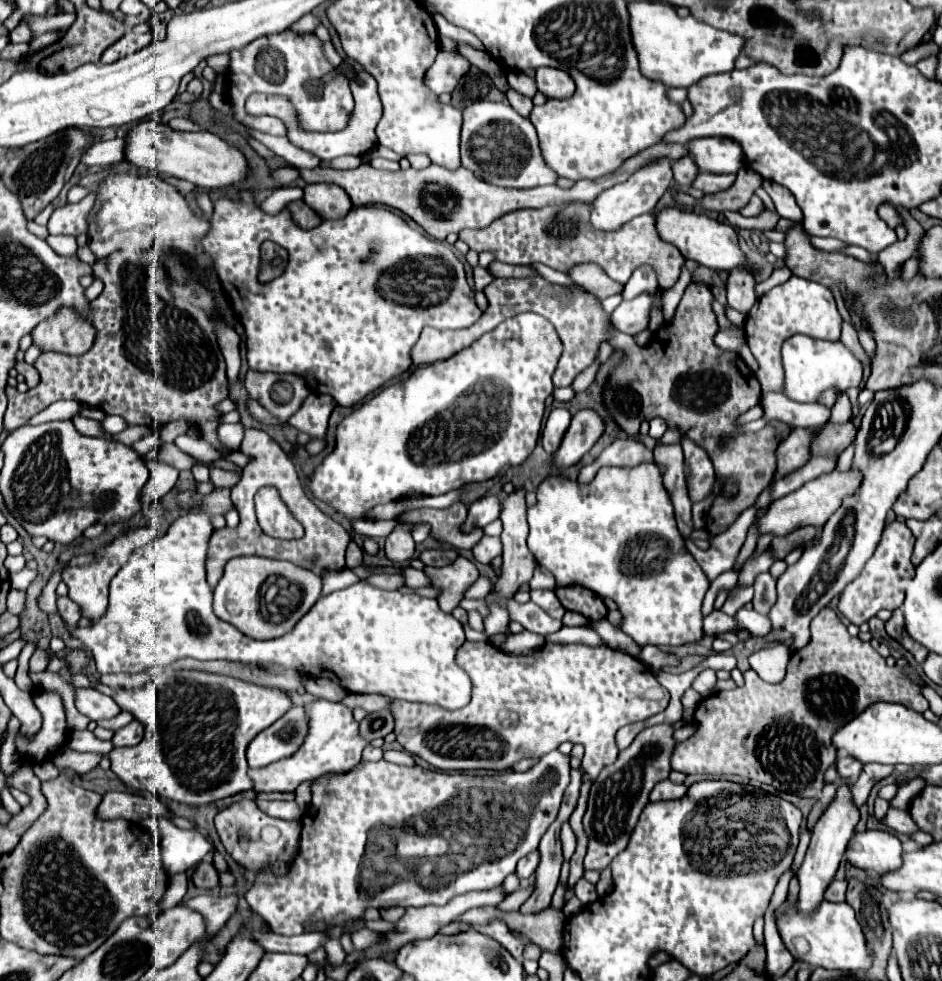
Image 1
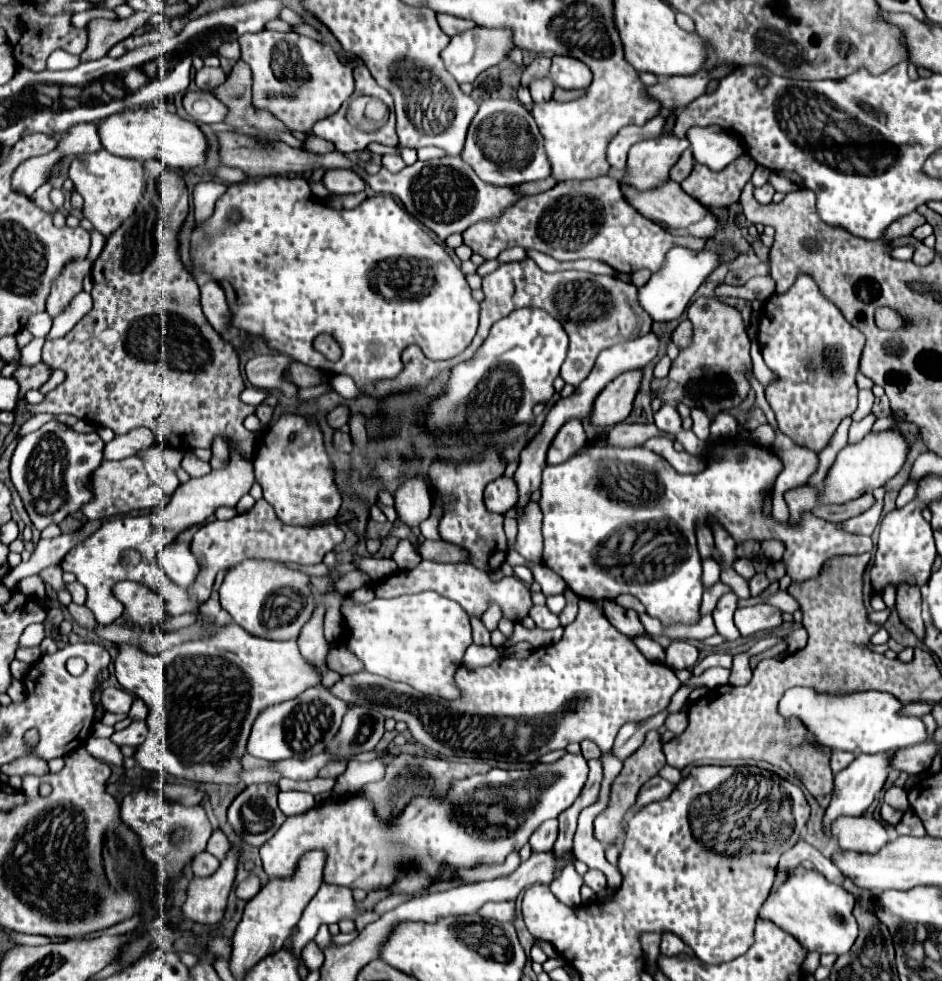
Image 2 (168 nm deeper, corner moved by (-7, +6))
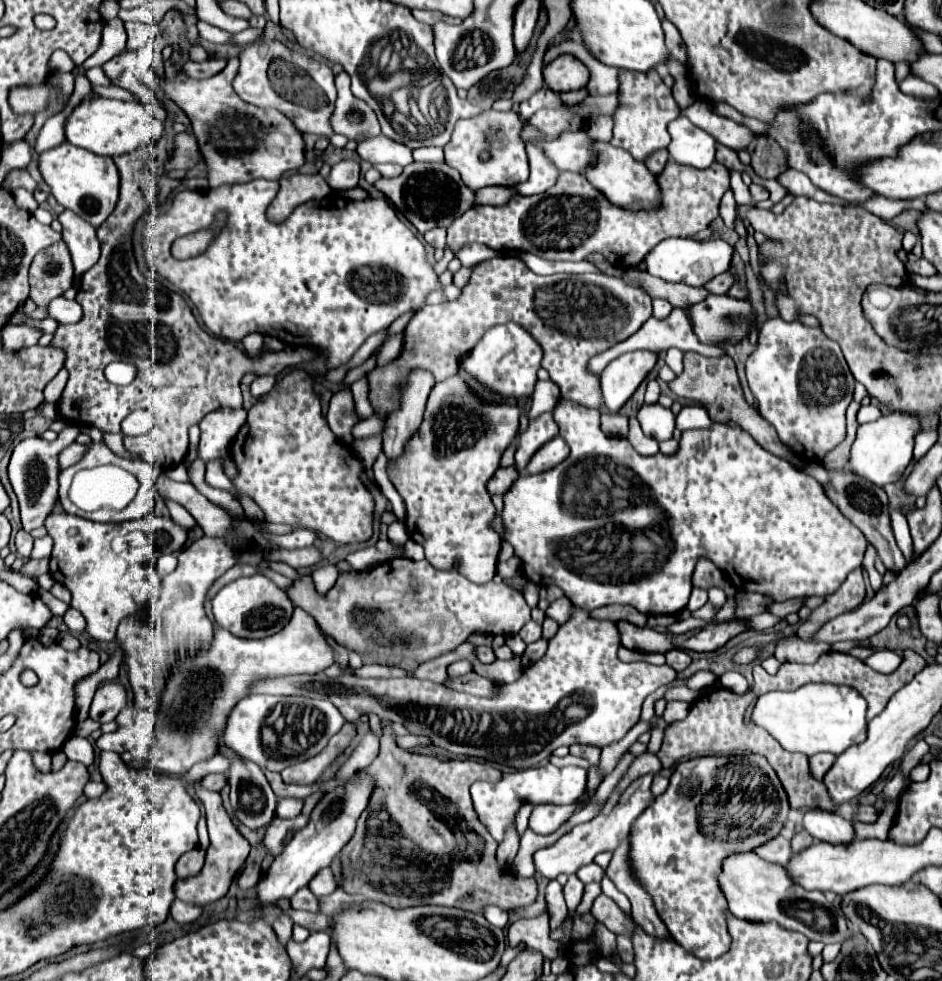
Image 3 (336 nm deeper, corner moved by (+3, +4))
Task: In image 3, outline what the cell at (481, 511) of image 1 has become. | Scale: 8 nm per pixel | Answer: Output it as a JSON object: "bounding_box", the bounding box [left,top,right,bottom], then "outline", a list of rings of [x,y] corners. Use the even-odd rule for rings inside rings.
{"bounding_box":[489,465,519,495],"outline":[[[511,465],[511,467],[499,467],[497,471],[495,471],[495,475],[491,477],[491,481],[489,481],[489,493],[499,493],[499,495],[503,495],[511,485],[513,485],[513,481],[519,477],[519,471],[517,471],[517,467],[515,465]]]}

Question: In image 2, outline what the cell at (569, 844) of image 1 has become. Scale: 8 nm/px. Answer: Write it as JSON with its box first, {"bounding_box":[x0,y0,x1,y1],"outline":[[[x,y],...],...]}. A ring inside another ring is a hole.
{"bounding_box":[551,863,583,907],"outline":[[[569,863],[569,865],[563,869],[559,881],[555,879],[555,881],[551,883],[553,895],[555,895],[561,903],[565,903],[567,907],[579,907],[579,905],[581,905],[581,893],[579,893],[581,887],[583,887],[583,877],[575,871],[575,865],[573,865],[573,863]]]}

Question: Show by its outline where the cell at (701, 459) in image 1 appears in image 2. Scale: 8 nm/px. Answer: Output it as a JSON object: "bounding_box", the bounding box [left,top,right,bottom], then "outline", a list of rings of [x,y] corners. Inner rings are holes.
{"bounding_box":[691,409,711,441],"outline":[[[691,409],[691,419],[693,419],[693,433],[695,433],[701,441],[705,441],[705,439],[709,437],[709,425],[711,425],[711,421],[709,421],[707,415],[705,415],[705,411],[701,411],[701,409]]]}

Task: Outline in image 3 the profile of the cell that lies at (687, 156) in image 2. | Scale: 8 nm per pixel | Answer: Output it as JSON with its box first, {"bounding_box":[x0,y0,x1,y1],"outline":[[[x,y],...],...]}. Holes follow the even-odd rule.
{"bounding_box":[645,149,669,175],"outline":[[[661,149],[661,151],[655,151],[653,155],[649,155],[649,159],[645,159],[645,165],[649,167],[649,171],[651,171],[653,175],[657,175],[657,173],[663,171],[667,159],[669,159],[667,149]]]}

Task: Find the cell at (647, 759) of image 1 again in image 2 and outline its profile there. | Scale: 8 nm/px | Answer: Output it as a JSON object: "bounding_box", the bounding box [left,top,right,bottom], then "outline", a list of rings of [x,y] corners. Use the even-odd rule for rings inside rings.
{"bounding_box":[595,731,665,847],"outline":[[[649,731],[645,735],[645,743],[631,755],[625,759],[621,773],[615,777],[615,781],[611,783],[611,791],[609,791],[609,805],[603,813],[599,813],[595,817],[595,837],[605,845],[605,847],[619,847],[623,843],[625,831],[623,831],[623,823],[631,811],[631,807],[635,805],[635,799],[639,795],[639,789],[645,785],[645,781],[649,781],[653,775],[659,775],[659,771],[665,765],[665,755],[663,755],[663,741],[661,741],[661,733],[659,731]]]}

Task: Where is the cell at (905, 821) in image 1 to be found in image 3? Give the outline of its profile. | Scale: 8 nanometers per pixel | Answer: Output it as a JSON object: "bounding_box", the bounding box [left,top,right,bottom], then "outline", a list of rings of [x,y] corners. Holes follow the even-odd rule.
{"bounding_box":[855,805,877,823],"outline":[[[857,805],[857,815],[855,815],[857,821],[863,821],[863,823],[873,823],[877,819],[877,813],[871,805]]]}

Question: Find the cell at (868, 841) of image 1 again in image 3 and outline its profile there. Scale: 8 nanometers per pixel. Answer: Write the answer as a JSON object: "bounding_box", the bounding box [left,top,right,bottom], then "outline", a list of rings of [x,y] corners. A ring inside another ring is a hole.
{"bounding_box":[803,809,855,843],"outline":[[[809,809],[803,817],[803,827],[819,841],[827,843],[851,843],[855,831],[851,821],[843,819],[839,813],[825,809]]]}

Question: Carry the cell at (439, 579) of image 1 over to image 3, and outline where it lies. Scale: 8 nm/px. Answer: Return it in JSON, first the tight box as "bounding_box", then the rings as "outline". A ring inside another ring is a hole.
{"bounding_box":[287,557,531,663],"outline":[[[401,557],[401,559],[385,561],[385,563],[381,563],[381,565],[375,565],[373,569],[367,569],[367,571],[343,571],[343,573],[339,575],[337,583],[335,583],[325,595],[317,593],[311,575],[303,575],[303,577],[299,577],[299,579],[293,579],[293,585],[287,589],[287,595],[293,599],[293,605],[297,605],[297,607],[305,609],[309,615],[313,615],[315,621],[321,625],[321,629],[323,629],[329,637],[333,637],[333,639],[337,641],[337,645],[347,647],[347,649],[355,651],[357,655],[363,655],[363,651],[377,651],[377,655],[381,655],[381,659],[389,659],[389,663],[397,663],[397,659],[417,659],[417,663],[425,663],[425,661],[429,661],[429,659],[435,659],[435,657],[439,657],[439,655],[443,655],[443,653],[455,649],[455,647],[461,645],[471,633],[481,631],[481,633],[491,635],[491,637],[495,637],[495,635],[505,635],[505,637],[507,637],[507,635],[517,633],[525,623],[531,621],[531,607],[525,603],[525,599],[523,599],[521,593],[509,589],[507,585],[503,585],[503,583],[497,585],[497,583],[493,583],[493,581],[491,581],[491,583],[485,583],[485,585],[477,585],[477,583],[471,583],[469,579],[465,579],[463,575],[459,575],[457,571],[439,571],[439,569],[431,567],[429,561],[411,561],[411,559],[403,559],[403,557]],[[367,611],[373,611],[373,613],[375,613],[371,625],[367,625]]]}

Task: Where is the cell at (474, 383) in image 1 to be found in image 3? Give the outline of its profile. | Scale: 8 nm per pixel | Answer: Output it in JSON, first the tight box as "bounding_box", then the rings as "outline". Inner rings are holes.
{"bounding_box":[463,323,543,399],"outline":[[[505,323],[491,327],[481,337],[481,341],[471,351],[471,357],[463,363],[463,369],[467,369],[473,377],[477,377],[493,391],[517,399],[533,393],[533,387],[537,383],[537,369],[541,367],[541,357],[543,357],[541,347],[521,325]]]}

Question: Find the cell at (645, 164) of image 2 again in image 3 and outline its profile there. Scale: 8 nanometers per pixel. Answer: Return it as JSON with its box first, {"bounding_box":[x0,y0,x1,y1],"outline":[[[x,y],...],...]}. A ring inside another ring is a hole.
{"bounding_box":[611,69,679,161],"outline":[[[619,69],[619,105],[613,113],[613,139],[611,145],[621,147],[633,155],[633,159],[643,161],[647,155],[651,155],[657,149],[665,149],[671,141],[667,133],[667,125],[679,117],[679,107],[671,95],[671,89],[663,83],[659,73],[647,71],[623,71]]]}

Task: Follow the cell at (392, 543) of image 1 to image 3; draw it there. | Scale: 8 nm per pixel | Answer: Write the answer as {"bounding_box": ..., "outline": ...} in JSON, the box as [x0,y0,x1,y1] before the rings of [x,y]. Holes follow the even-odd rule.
{"bounding_box":[383,371,433,459],"outline":[[[413,371],[409,375],[409,387],[405,387],[405,395],[401,395],[401,407],[391,411],[383,429],[383,451],[387,459],[395,459],[403,453],[405,441],[419,429],[425,403],[429,397],[433,383],[433,375],[429,371]]]}

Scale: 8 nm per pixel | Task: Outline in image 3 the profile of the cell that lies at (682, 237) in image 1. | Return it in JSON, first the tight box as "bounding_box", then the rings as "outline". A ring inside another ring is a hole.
{"bounding_box":[585,141,659,209],"outline":[[[595,141],[593,151],[597,151],[597,159],[593,159],[593,167],[585,169],[585,177],[593,187],[597,187],[611,203],[623,209],[653,209],[659,203],[659,185],[651,171],[641,161],[635,161],[625,149],[613,147],[611,143]]]}

